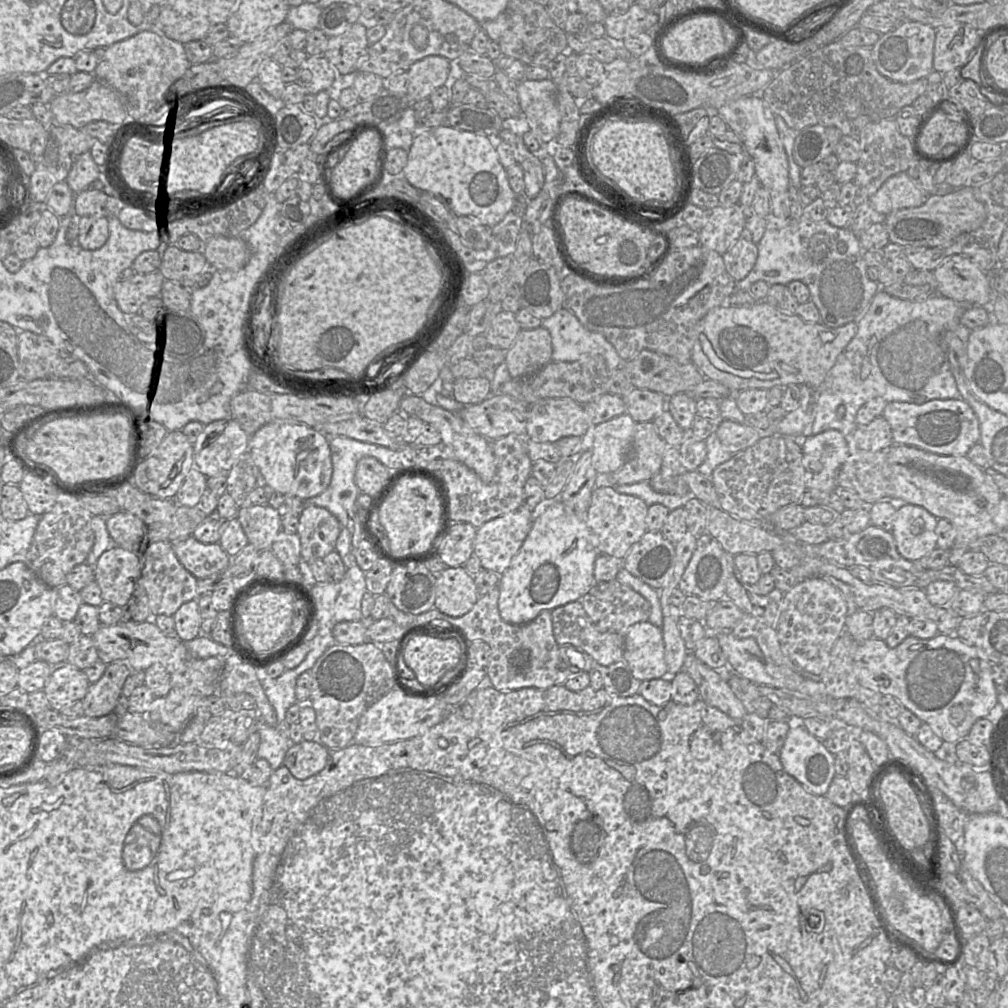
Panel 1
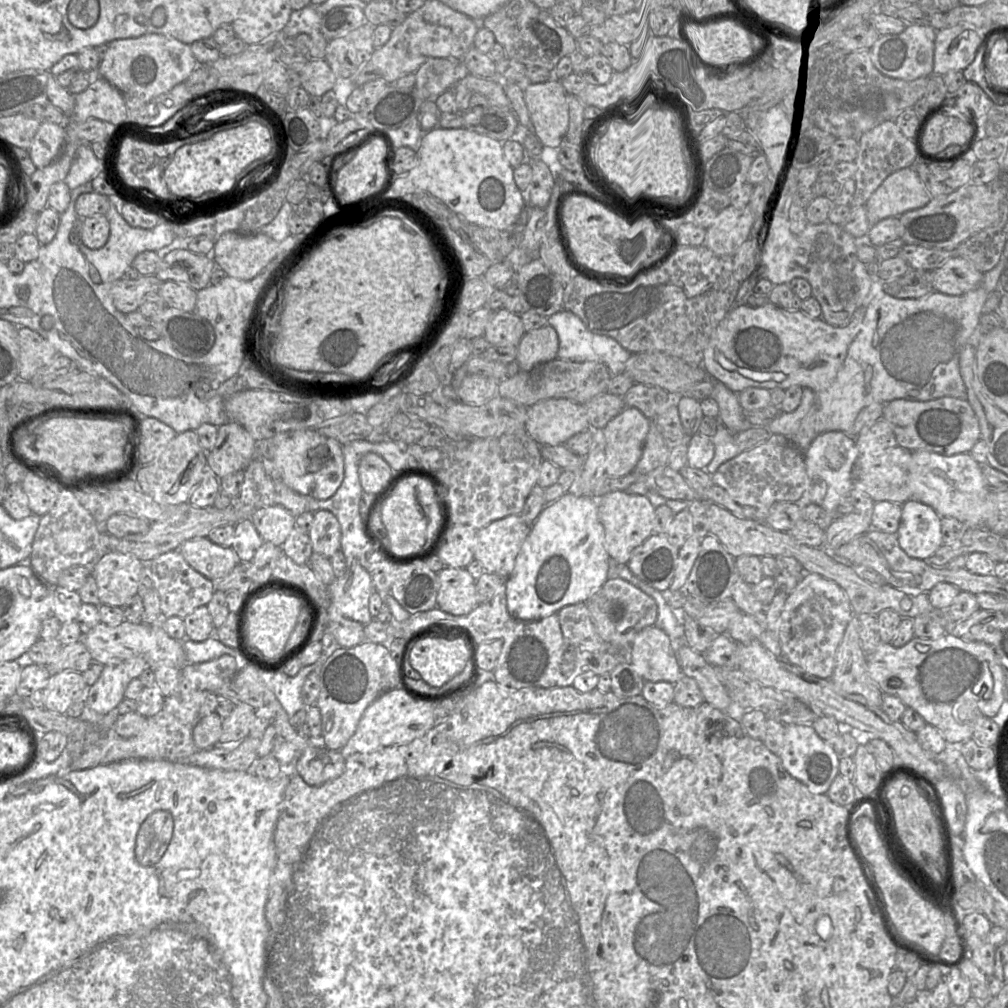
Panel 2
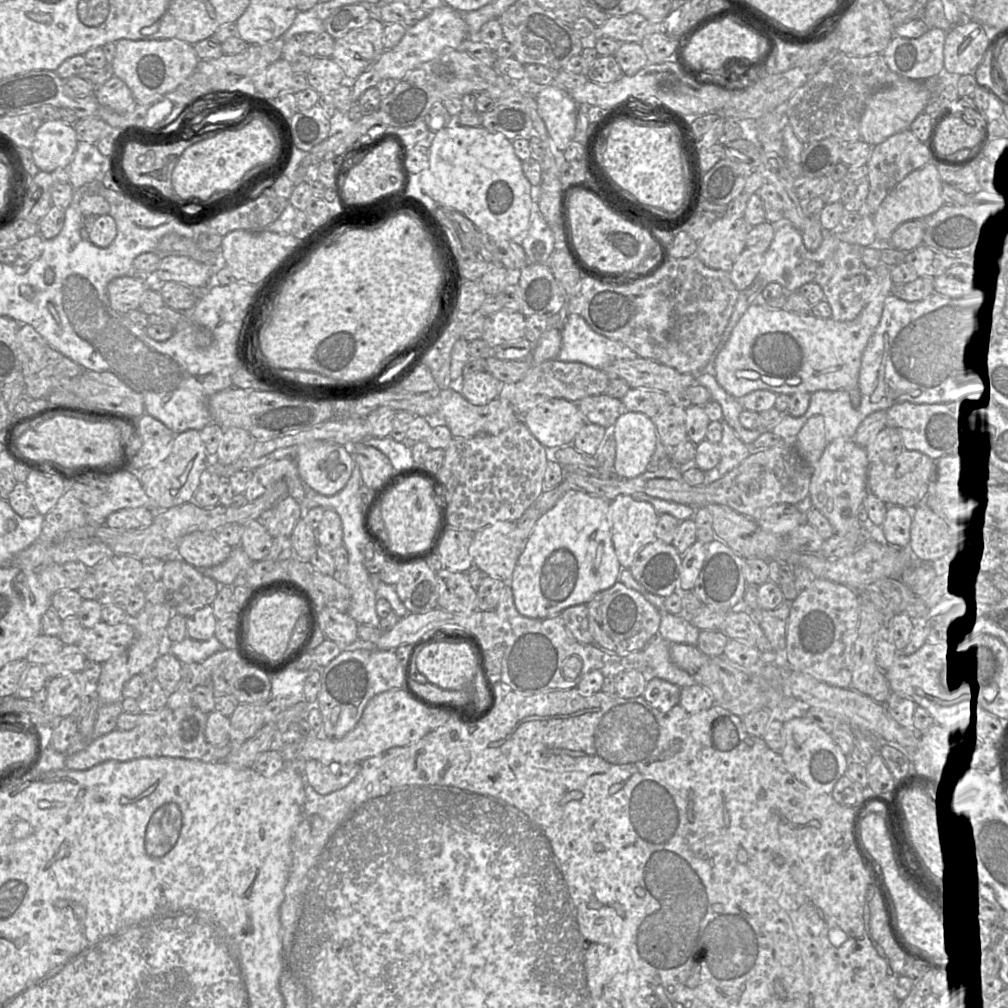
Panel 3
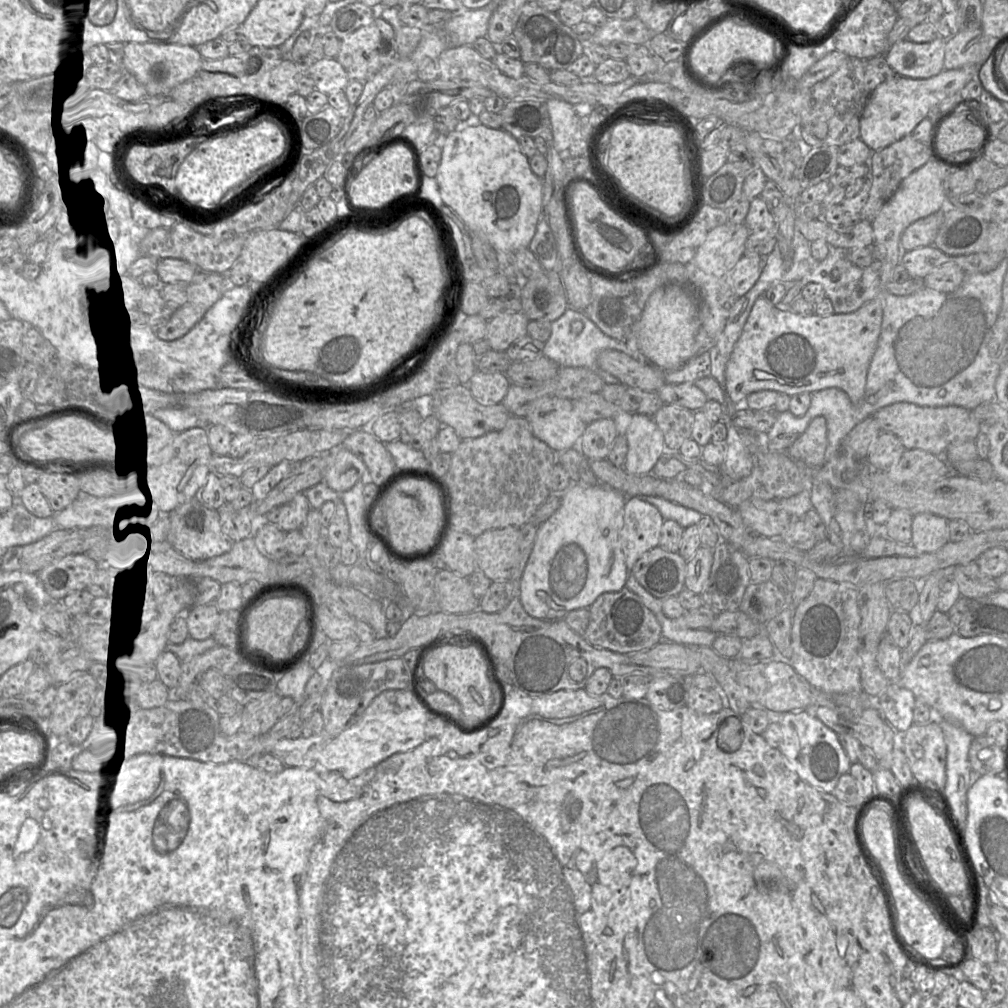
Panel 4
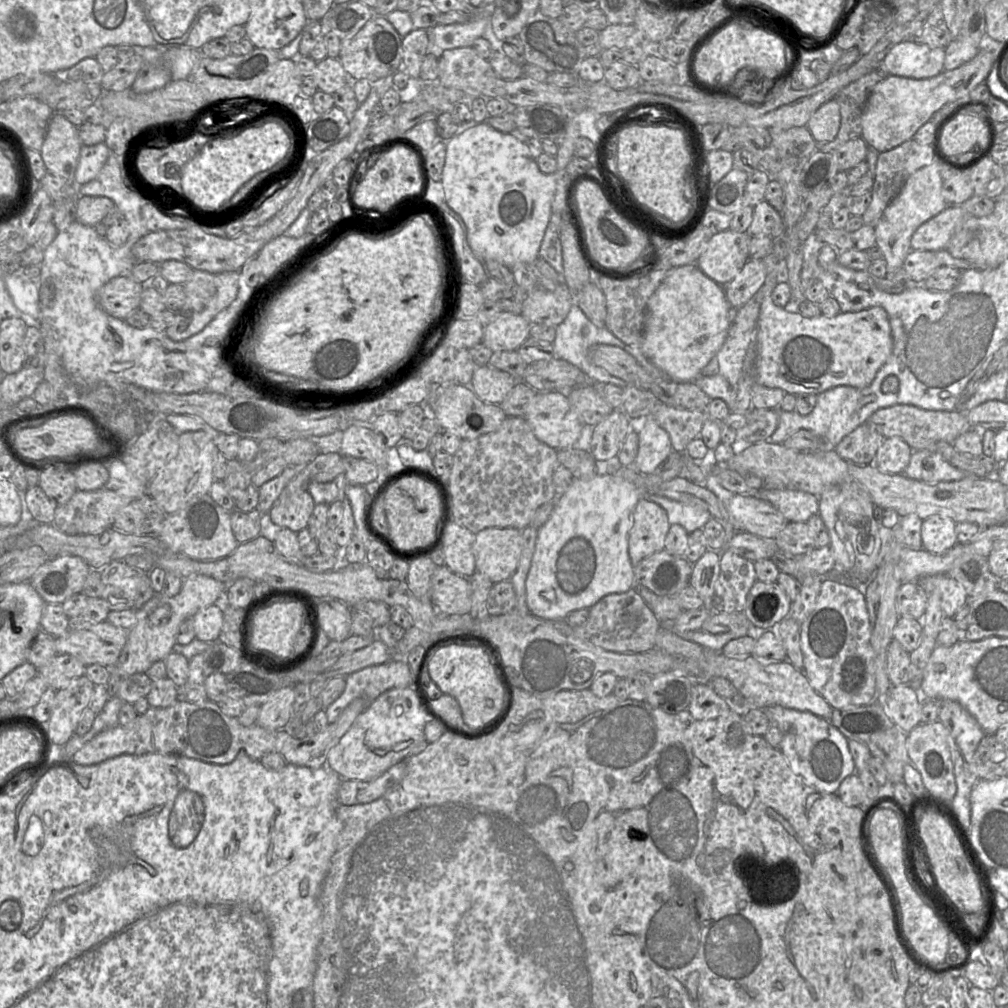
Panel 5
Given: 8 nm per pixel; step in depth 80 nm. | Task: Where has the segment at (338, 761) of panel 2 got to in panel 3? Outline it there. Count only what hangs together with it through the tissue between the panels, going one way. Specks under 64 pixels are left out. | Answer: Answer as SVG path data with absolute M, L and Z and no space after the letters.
M317 760L304 762L303 777L321 795L330 794L347 786L358 774L360 765L331 763Z

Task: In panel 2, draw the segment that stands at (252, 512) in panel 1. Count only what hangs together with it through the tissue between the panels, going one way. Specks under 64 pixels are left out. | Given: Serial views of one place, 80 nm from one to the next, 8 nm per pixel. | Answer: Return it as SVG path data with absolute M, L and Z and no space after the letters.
M280 505L257 508L250 517L265 543L282 547L295 526L296 517Z

